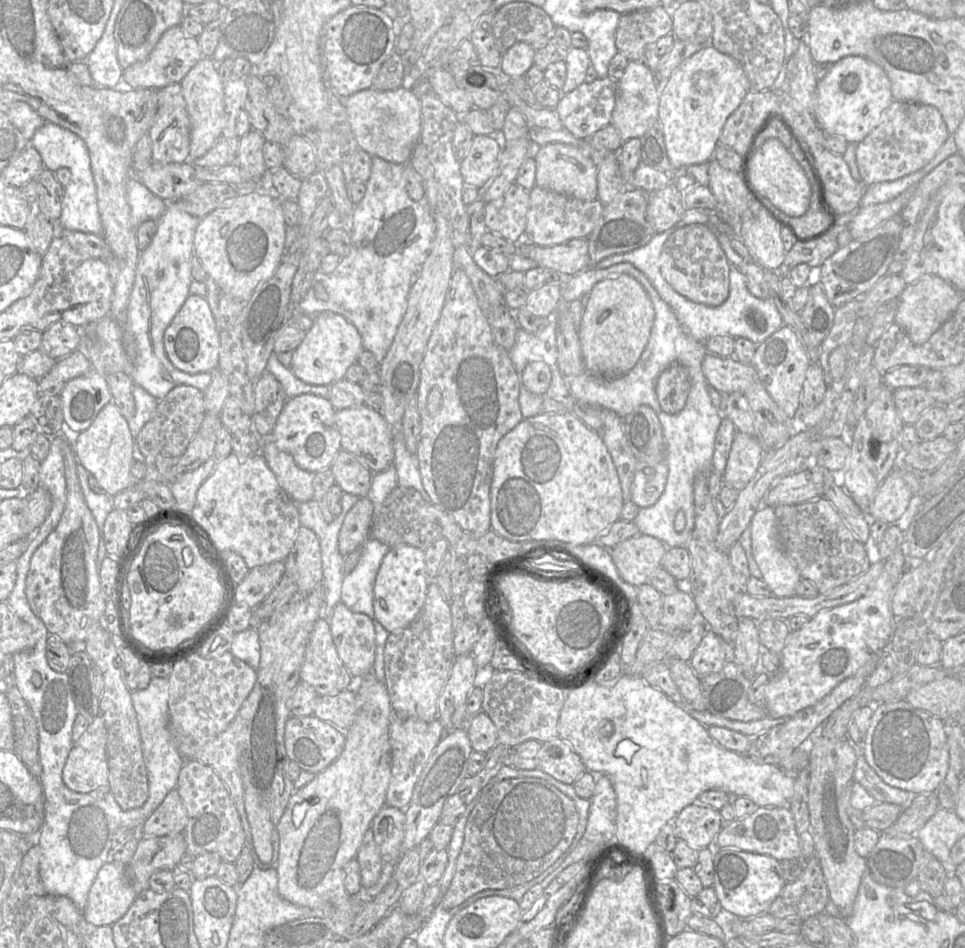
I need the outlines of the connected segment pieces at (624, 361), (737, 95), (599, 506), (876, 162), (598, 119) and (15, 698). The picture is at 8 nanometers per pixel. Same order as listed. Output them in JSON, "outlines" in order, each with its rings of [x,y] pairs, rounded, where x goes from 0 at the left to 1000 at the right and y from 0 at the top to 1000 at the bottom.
{"outlines":[[[[653,290],[617,300],[600,344],[607,392],[625,401],[649,396],[662,381],[674,357],[679,327],[667,303]]],[[[734,46],[705,68],[693,83],[683,90],[682,126],[686,131],[690,159],[695,174],[702,180],[709,180],[716,174],[734,172],[739,168],[752,127],[777,96],[776,84],[770,72],[762,62]]],[[[591,432],[542,442],[516,467],[509,511],[509,558],[528,571],[611,574],[642,547],[647,532],[641,502],[624,460]]],[[[925,107],[912,131],[887,153],[887,172],[892,192],[902,196],[925,191],[955,178],[983,145],[971,114],[953,109]]],[[[630,80],[612,88],[604,86],[590,98],[583,99],[574,114],[583,133],[597,146],[609,147],[620,137],[633,131],[639,100],[639,85]]],[[[16,722],[6,725],[5,732],[12,750],[16,781],[13,792],[41,824],[44,807],[40,800],[39,767],[33,750]]]]}

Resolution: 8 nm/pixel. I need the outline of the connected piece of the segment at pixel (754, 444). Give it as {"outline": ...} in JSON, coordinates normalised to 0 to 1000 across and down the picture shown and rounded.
{"outline":[[[764,456],[749,499],[749,511],[767,518],[783,500],[795,475],[781,460]]]}

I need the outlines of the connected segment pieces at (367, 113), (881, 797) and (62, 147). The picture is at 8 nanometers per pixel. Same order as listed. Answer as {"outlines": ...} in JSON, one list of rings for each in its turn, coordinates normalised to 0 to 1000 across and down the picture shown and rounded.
{"outlines":[[[[420,91],[401,96],[384,92],[358,103],[356,112],[373,157],[405,172],[424,172],[436,141],[436,110],[431,97]]],[[[891,793],[888,797],[884,824],[892,827],[909,847],[923,847],[938,851],[946,842],[942,834],[918,827],[901,808]]],[[[47,129],[37,137],[31,152],[39,159],[46,176],[53,181],[70,177],[74,181],[72,193],[66,197],[64,223],[58,234],[62,242],[78,243],[106,248],[107,238],[101,215],[101,203],[94,180],[94,170],[90,154],[77,139],[54,129]]]]}

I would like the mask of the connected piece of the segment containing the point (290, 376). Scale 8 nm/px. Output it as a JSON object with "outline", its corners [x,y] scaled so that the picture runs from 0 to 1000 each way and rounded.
{"outline":[[[282,372],[278,379],[276,389],[291,404],[297,420],[311,416],[326,416],[340,420],[341,407],[323,406],[308,399],[301,387],[294,386],[288,379],[289,372]]]}

